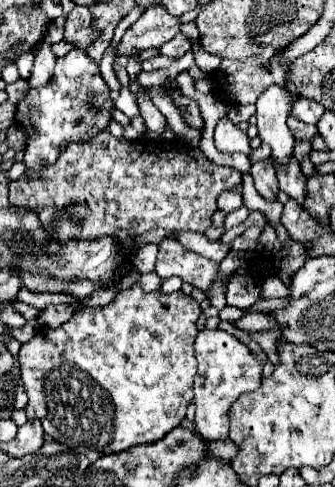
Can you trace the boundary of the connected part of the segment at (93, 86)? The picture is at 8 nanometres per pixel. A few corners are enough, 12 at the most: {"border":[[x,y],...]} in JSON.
{"border":[[74,48],[16,108],[28,176],[108,128],[98,66]]}

